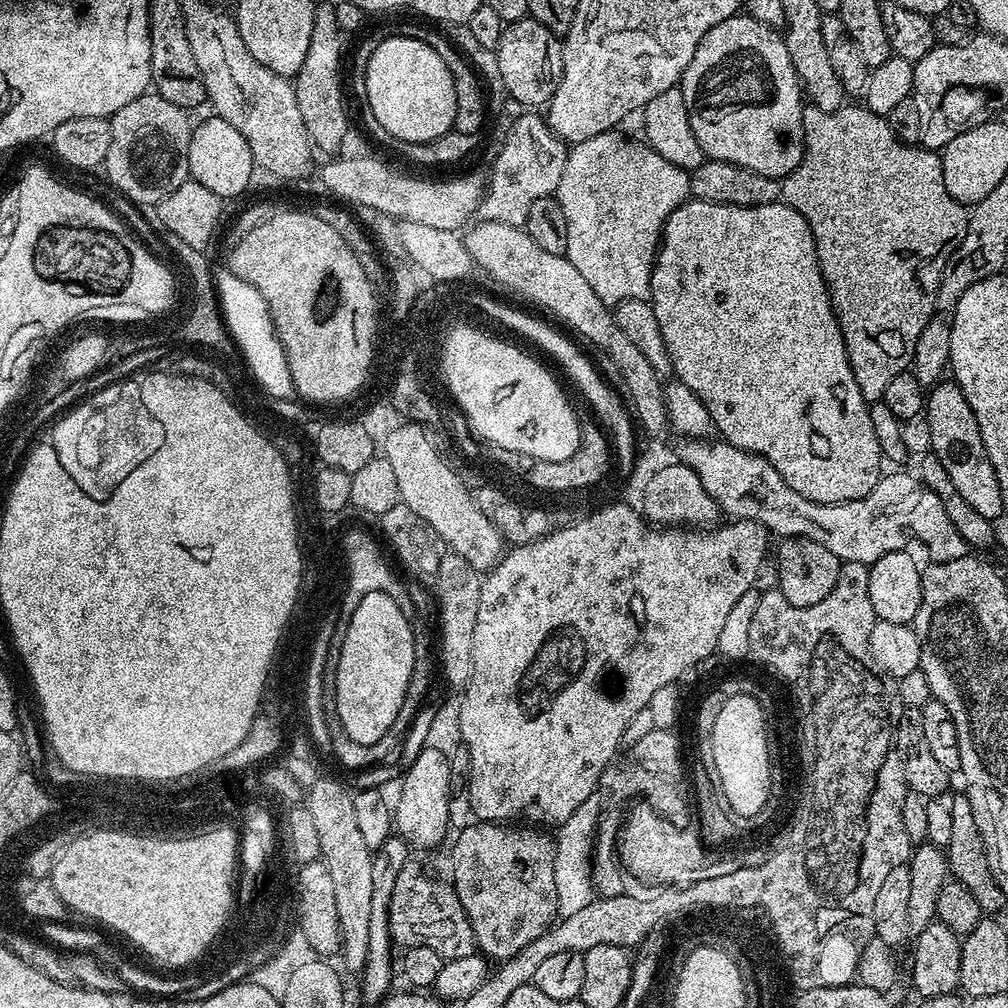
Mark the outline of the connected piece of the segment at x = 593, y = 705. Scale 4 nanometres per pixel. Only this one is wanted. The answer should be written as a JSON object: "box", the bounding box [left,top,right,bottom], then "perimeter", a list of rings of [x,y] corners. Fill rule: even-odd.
{"box":[456,502,770,826],"perimeter":[[[615,502],[616,504],[608,504],[605,508],[598,507],[592,510],[588,516],[582,517],[578,521],[574,521],[565,528],[560,528],[547,536],[541,537],[539,540],[531,541],[529,544],[517,544],[509,547],[499,562],[483,577],[480,585],[480,597],[478,598],[478,622],[474,622],[474,646],[472,647],[472,657],[474,658],[474,670],[468,679],[468,685],[463,688],[460,700],[460,713],[457,714],[456,720],[460,723],[460,736],[468,743],[468,764],[472,767],[472,777],[468,780],[468,804],[472,807],[472,812],[477,821],[480,822],[527,822],[532,826],[548,826],[544,824],[553,824],[559,826],[566,822],[566,818],[570,818],[570,814],[574,814],[574,810],[578,810],[578,806],[582,806],[582,802],[586,802],[586,798],[594,795],[600,788],[600,775],[604,769],[613,763],[612,760],[616,756],[616,751],[622,748],[624,744],[624,735],[626,734],[626,726],[630,726],[630,722],[634,722],[634,714],[638,714],[642,709],[647,708],[650,698],[654,698],[655,692],[662,686],[667,684],[676,684],[685,675],[688,668],[694,666],[700,660],[708,660],[717,651],[718,638],[721,637],[722,626],[725,625],[726,618],[729,617],[730,610],[733,609],[735,602],[746,591],[750,591],[757,587],[761,573],[765,571],[764,559],[769,559],[770,544],[768,548],[768,540],[770,541],[770,533],[768,529],[763,528],[761,524],[755,524],[753,520],[733,519],[731,522],[721,523],[719,526],[713,527],[711,530],[685,530],[680,526],[653,526],[639,511],[636,512],[631,508],[632,504],[628,502]]]}

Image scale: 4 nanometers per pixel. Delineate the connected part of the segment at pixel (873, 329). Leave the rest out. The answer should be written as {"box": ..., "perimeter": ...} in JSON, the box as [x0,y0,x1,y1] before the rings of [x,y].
{"box":[782,106,970,402],"perimeter":[[[811,106],[803,109],[804,156],[793,172],[783,177],[782,200],[783,203],[789,204],[804,215],[812,231],[812,237],[816,243],[816,253],[820,259],[822,278],[828,287],[828,293],[832,299],[832,309],[836,311],[842,338],[846,342],[848,361],[854,370],[854,382],[858,382],[858,390],[864,400],[880,402],[883,401],[886,394],[886,386],[890,386],[890,382],[894,382],[894,378],[898,378],[898,374],[907,372],[912,367],[914,346],[918,346],[918,338],[921,336],[922,330],[926,330],[926,322],[930,322],[930,318],[936,313],[936,295],[944,267],[954,254],[954,250],[958,250],[962,238],[966,238],[966,226],[970,212],[965,205],[959,204],[954,199],[950,190],[946,190],[946,178],[942,178],[939,151],[905,144],[892,133],[892,128],[885,117],[874,114],[867,106],[859,107],[845,106],[833,112],[818,110]]]}

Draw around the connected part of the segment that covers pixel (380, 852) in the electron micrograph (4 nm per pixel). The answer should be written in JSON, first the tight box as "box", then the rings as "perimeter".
{"box":[359,834,410,1005],"perimeter":[[[393,834],[382,842],[380,848],[372,853],[373,866],[371,867],[371,880],[374,882],[373,902],[370,910],[369,946],[366,949],[365,966],[359,973],[360,996],[368,1004],[379,1005],[384,997],[389,995],[392,984],[392,948],[394,941],[390,934],[390,922],[388,921],[388,907],[390,898],[394,894],[394,882],[398,878],[402,866],[410,863],[410,845],[399,834]]]}

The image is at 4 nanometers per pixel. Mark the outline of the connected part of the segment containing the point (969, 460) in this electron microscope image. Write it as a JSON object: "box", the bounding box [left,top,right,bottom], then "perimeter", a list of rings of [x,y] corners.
{"box":[926,378,1006,522],"perimeter":[[[951,378],[941,379],[939,384],[931,385],[926,396],[926,417],[928,416],[928,440],[932,443],[931,455],[942,462],[950,482],[958,494],[982,518],[996,522],[1006,505],[1002,502],[1002,486],[998,486],[998,474],[994,474],[994,466],[990,466],[990,458],[986,454],[986,446],[982,446],[982,430],[978,426],[978,418],[974,418],[974,410],[970,410],[970,402],[966,402],[966,394]]]}

